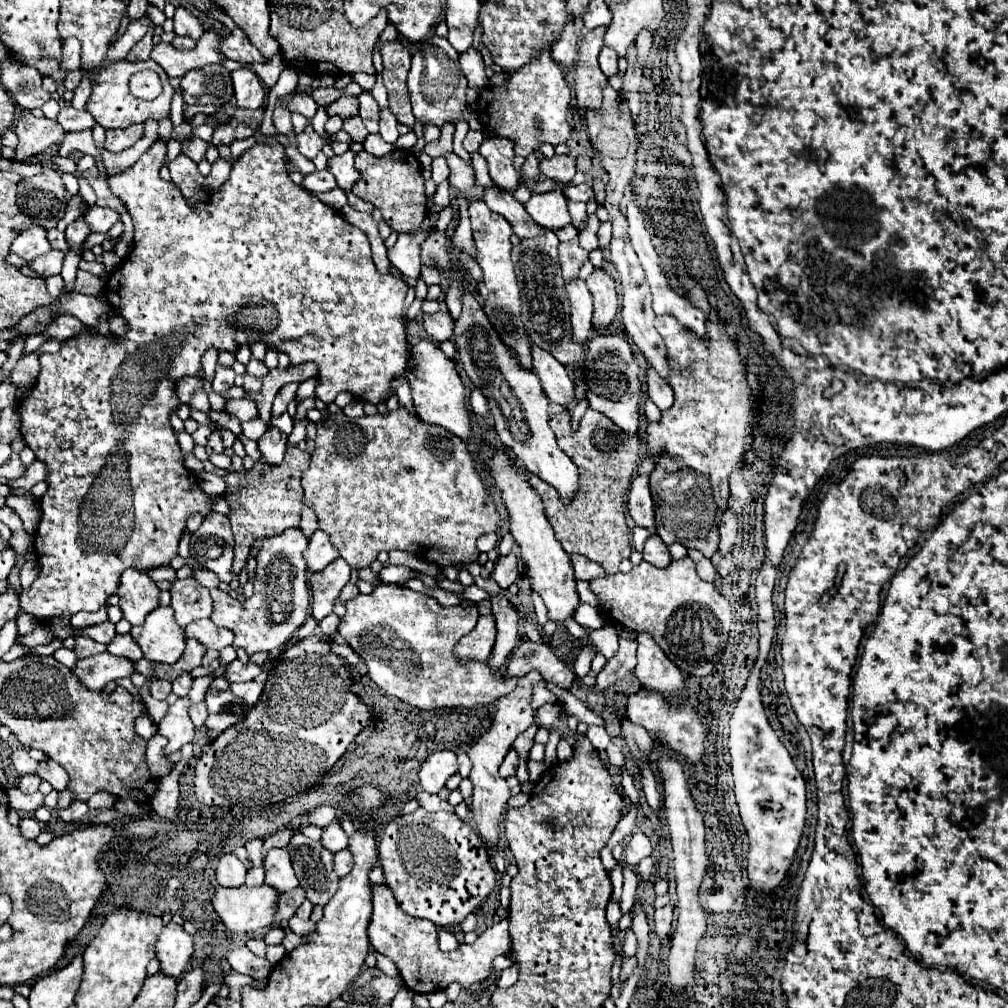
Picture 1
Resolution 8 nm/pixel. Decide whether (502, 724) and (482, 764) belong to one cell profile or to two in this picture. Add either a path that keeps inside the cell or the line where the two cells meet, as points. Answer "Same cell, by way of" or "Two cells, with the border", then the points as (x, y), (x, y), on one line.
Same cell, by way of (499, 745)

